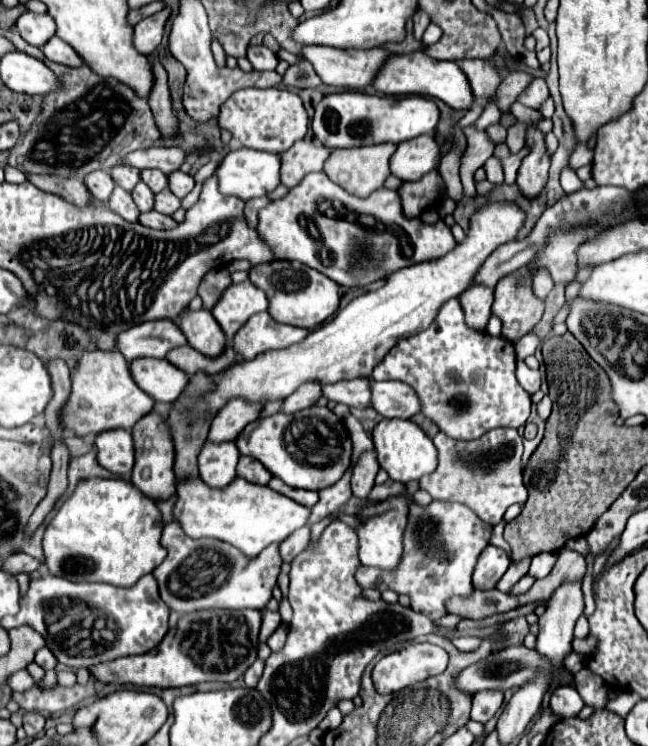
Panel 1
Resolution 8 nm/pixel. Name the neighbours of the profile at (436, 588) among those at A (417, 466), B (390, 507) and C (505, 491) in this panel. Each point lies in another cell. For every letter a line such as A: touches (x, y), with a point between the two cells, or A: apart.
A: apart
B: touches (402, 551)
C: touches (466, 506)

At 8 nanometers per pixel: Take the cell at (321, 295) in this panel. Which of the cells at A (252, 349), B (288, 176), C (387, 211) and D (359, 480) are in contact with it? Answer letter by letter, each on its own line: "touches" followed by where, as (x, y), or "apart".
A: touches (286, 323)
B: apart
C: touches (312, 268)
D: apart

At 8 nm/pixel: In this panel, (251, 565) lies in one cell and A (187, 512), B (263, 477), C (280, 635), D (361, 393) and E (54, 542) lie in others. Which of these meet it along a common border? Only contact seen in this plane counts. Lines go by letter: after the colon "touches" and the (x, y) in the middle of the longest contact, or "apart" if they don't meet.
A: touches (221, 540)
B: apart
C: apart
D: apart
E: touches (162, 546)

